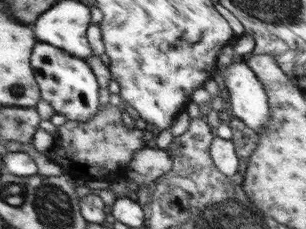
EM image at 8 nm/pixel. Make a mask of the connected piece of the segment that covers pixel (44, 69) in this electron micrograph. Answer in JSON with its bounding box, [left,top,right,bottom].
[32,43,99,121]

